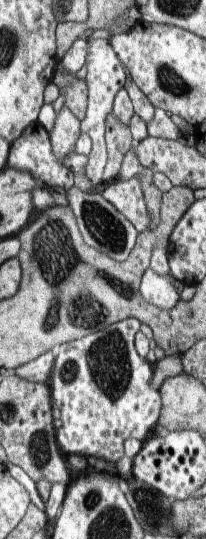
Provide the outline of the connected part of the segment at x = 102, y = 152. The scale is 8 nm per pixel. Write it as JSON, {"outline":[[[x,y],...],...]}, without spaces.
{"outline":[[[108,39],[88,40],[88,57],[86,57],[86,69],[88,71],[85,77],[85,81],[88,83],[88,115],[81,121],[81,133],[86,133],[86,135],[91,137],[93,146],[87,153],[88,163],[86,163],[82,171],[88,177],[88,181],[90,181],[92,186],[100,184],[103,180],[104,170],[108,163],[106,142],[107,118],[113,111],[116,94],[126,83],[124,67],[122,67],[121,59],[114,53],[114,50]]]}

